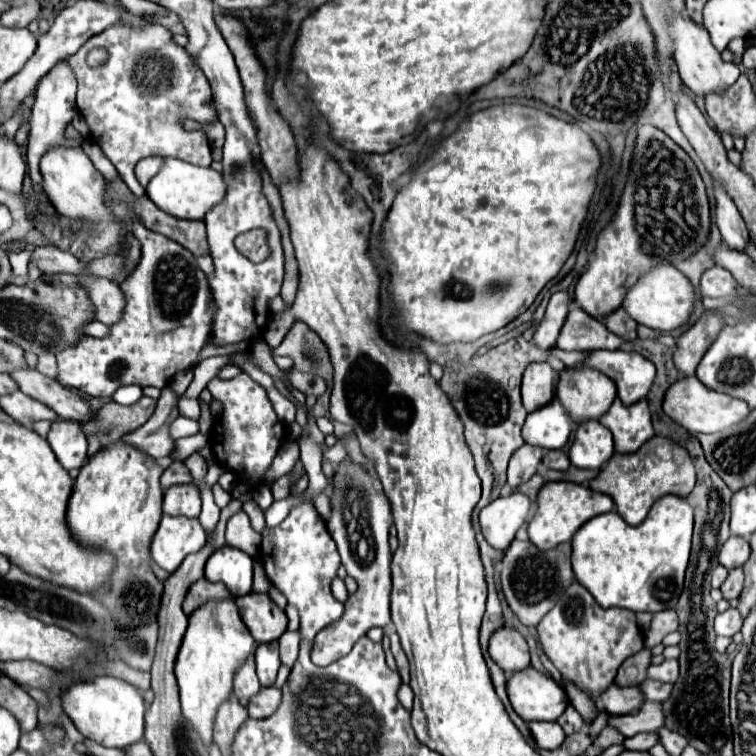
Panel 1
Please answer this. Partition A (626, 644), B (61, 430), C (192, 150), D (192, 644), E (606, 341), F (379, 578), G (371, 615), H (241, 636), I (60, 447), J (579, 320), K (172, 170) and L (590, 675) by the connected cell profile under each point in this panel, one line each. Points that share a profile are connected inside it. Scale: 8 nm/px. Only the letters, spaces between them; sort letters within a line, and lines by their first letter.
A L
B I
C
D H
E J
F G
K

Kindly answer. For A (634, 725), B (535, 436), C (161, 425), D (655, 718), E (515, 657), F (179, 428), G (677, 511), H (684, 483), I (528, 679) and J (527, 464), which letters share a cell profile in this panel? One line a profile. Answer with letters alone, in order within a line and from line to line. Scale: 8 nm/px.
A D
B
C
E
F
G
H
I
J

